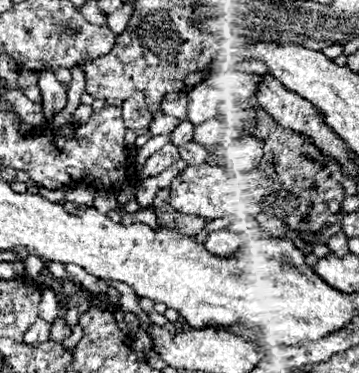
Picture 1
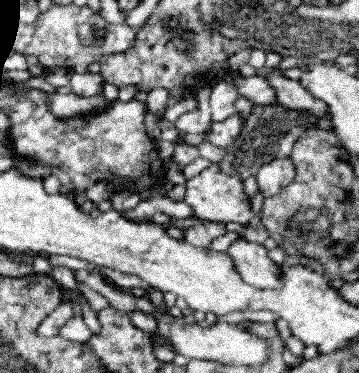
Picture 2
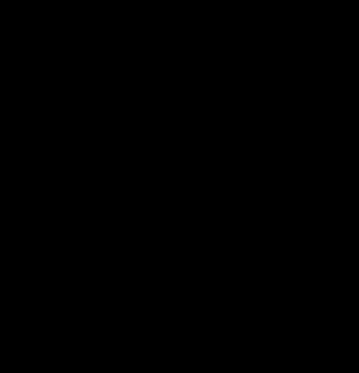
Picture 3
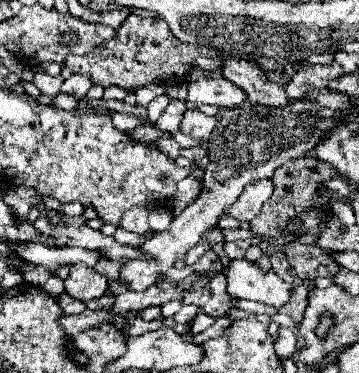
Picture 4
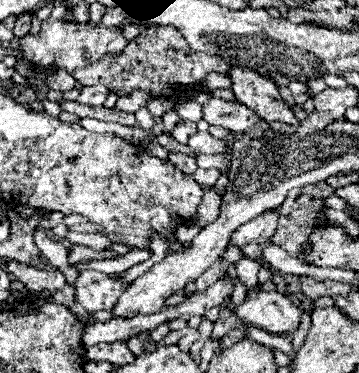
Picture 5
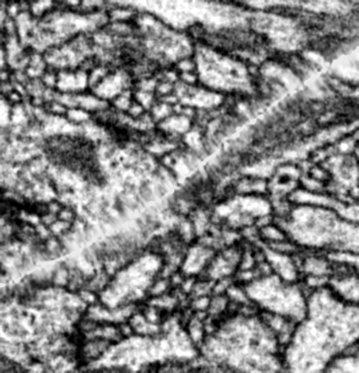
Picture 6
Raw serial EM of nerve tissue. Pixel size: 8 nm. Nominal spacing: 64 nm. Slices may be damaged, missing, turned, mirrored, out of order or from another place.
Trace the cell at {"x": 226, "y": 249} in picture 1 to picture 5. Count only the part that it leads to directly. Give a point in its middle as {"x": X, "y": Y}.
{"x": 271, "y": 311}

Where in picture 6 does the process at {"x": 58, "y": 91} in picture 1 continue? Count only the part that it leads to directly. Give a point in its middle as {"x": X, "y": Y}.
{"x": 67, "y": 81}

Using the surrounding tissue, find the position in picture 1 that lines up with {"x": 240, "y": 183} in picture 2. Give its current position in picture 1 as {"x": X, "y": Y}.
{"x": 217, "y": 179}

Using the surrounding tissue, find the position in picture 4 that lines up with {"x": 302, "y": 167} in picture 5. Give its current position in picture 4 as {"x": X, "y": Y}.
{"x": 284, "y": 144}

